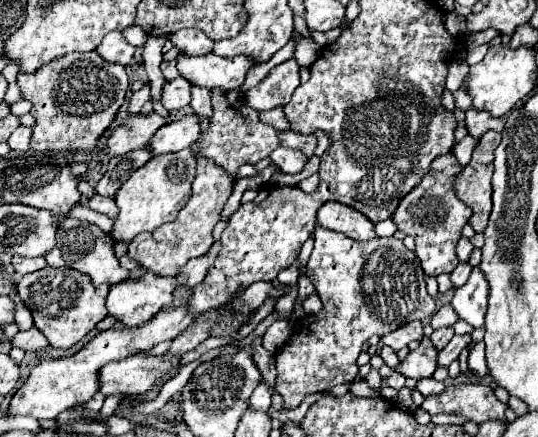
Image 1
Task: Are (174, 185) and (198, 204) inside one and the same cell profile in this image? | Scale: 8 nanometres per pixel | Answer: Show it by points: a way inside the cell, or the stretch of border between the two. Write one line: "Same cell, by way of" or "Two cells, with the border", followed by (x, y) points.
Two cells, with the border (145, 232), (154, 232), (164, 223), (175, 220), (181, 208), (191, 198), (192, 183), (196, 176), (196, 160), (194, 159), (192, 149)

